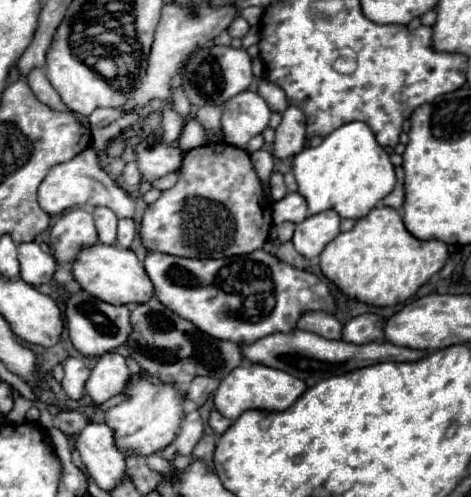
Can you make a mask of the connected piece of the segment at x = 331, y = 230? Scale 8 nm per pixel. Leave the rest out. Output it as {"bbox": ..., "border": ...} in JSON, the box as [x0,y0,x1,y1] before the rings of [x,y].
{"bbox":[294,210,340,258],"border":[[[326,210],[314,216],[308,216],[306,222],[300,222],[294,230],[294,248],[304,258],[318,256],[324,246],[340,234],[340,216],[334,210]]]}

